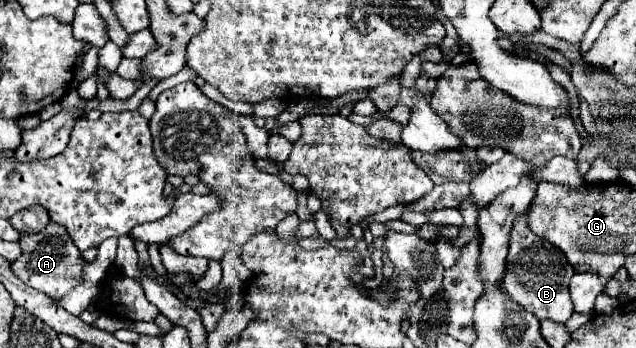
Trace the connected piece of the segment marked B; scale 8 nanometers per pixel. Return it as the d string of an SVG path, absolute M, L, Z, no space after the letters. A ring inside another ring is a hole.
M528 213L520 215L512 227L510 241L508 241L508 259L506 259L506 273L502 279L502 289L508 293L508 297L536 315L536 319L544 321L550 319L554 323L566 323L572 309L572 299L568 293L568 283L574 275L572 265L566 261L560 249L552 247L548 241L534 235L526 225Z

